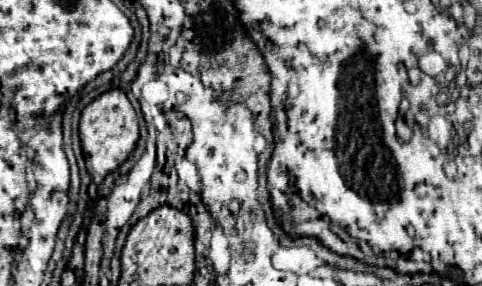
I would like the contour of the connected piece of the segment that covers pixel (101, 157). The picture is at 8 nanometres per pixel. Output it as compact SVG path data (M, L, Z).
M111 89L97 99L93 99L81 113L79 121L79 137L81 147L87 163L87 171L95 185L101 185L105 175L109 171L115 171L135 149L135 143L139 139L139 125L133 105L129 103L125 91Z

